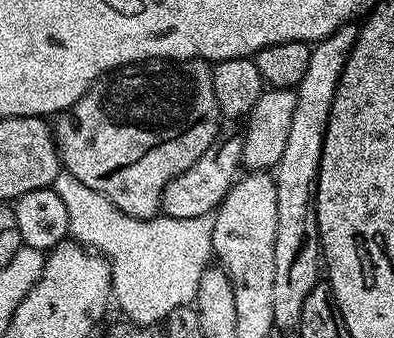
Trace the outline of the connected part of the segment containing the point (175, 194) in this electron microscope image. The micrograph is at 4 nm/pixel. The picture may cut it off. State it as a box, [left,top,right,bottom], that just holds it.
[160,129,245,220]

